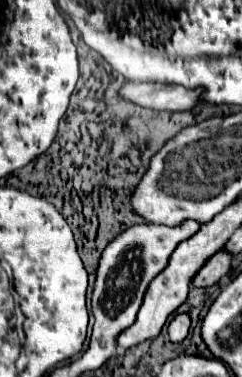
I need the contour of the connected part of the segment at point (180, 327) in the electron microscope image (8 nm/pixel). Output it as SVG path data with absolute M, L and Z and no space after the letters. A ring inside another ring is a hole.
M180 313L176 315L170 325L168 325L168 335L174 343L180 343L186 335L188 335L188 329L190 329L190 315L188 313Z

